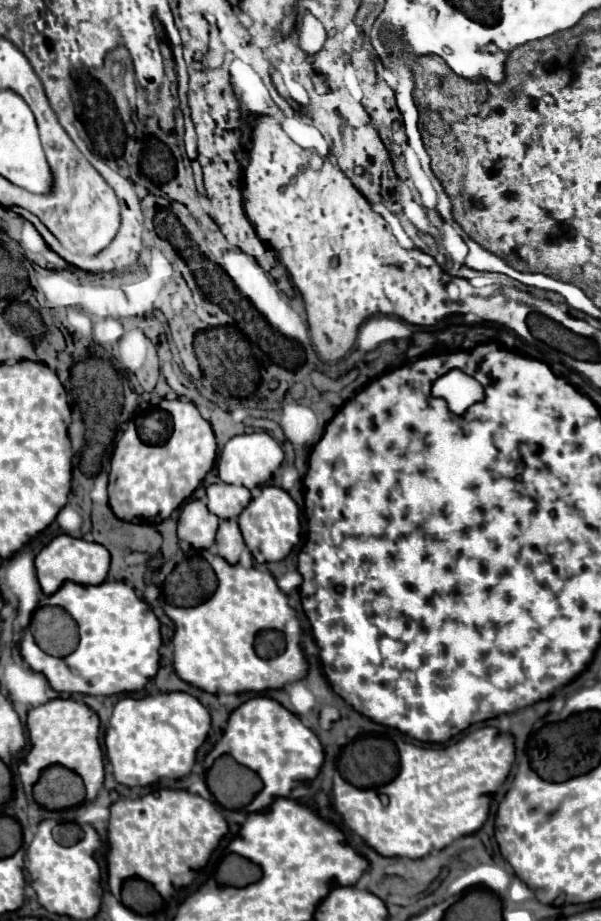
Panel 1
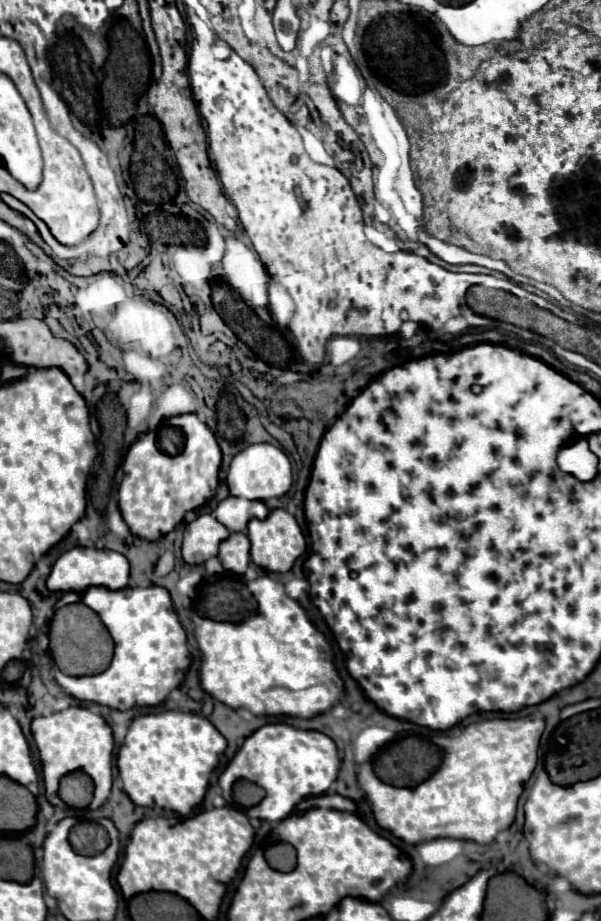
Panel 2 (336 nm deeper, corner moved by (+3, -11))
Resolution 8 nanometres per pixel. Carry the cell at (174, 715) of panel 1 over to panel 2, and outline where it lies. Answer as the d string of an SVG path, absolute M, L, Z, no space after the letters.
M183 711L139 715L131 723L119 749L117 769L125 793L135 805L161 807L189 815L197 805L201 805L209 787L211 771L217 767L219 755L225 747L227 739L207 717Z

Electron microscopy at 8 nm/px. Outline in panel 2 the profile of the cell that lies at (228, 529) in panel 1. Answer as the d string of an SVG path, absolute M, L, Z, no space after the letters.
M231 533L221 545L219 545L219 561L221 565L235 573L235 575L243 575L247 571L247 565L251 561L249 557L249 549L251 543L247 539L245 533Z

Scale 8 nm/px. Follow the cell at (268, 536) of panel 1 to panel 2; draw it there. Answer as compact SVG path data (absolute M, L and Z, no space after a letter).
M275 509L267 519L251 519L249 521L249 541L251 541L251 559L255 565L273 573L287 573L295 559L305 553L305 537L295 521L285 509Z

